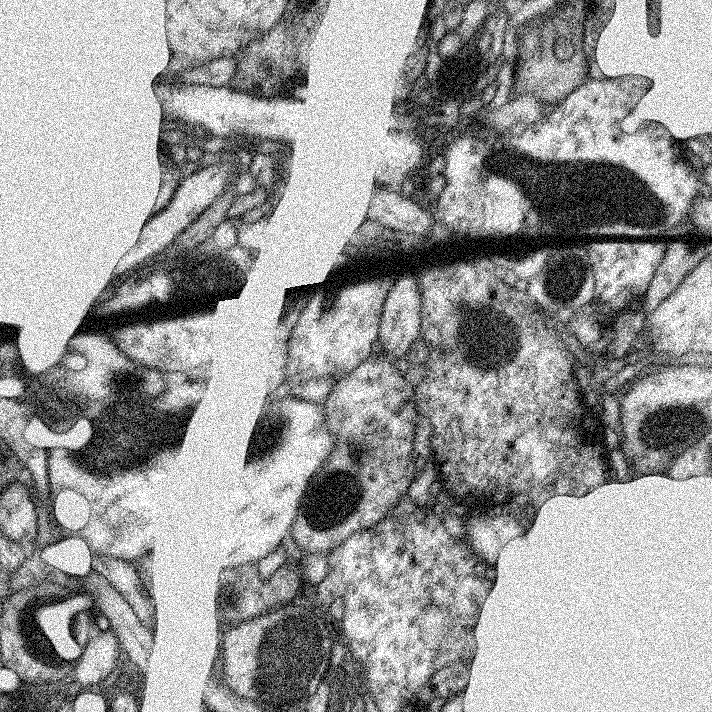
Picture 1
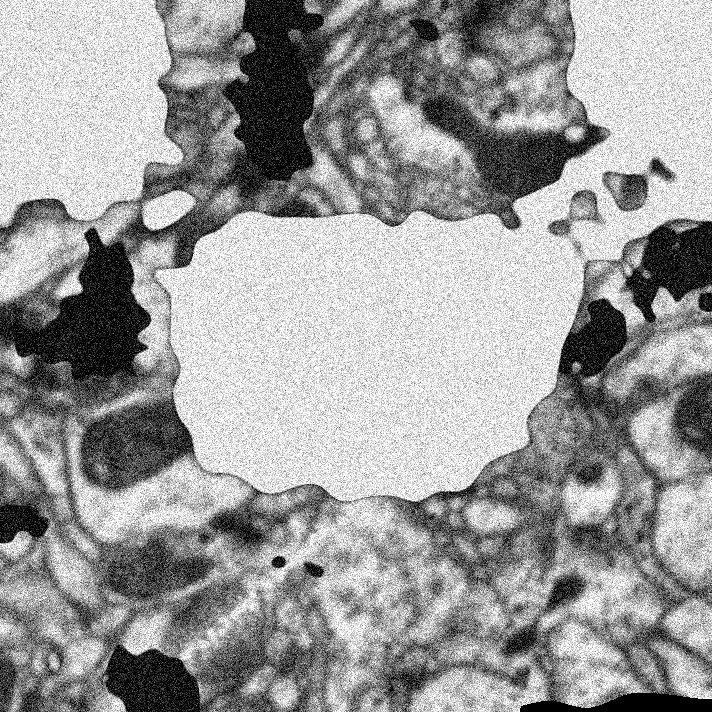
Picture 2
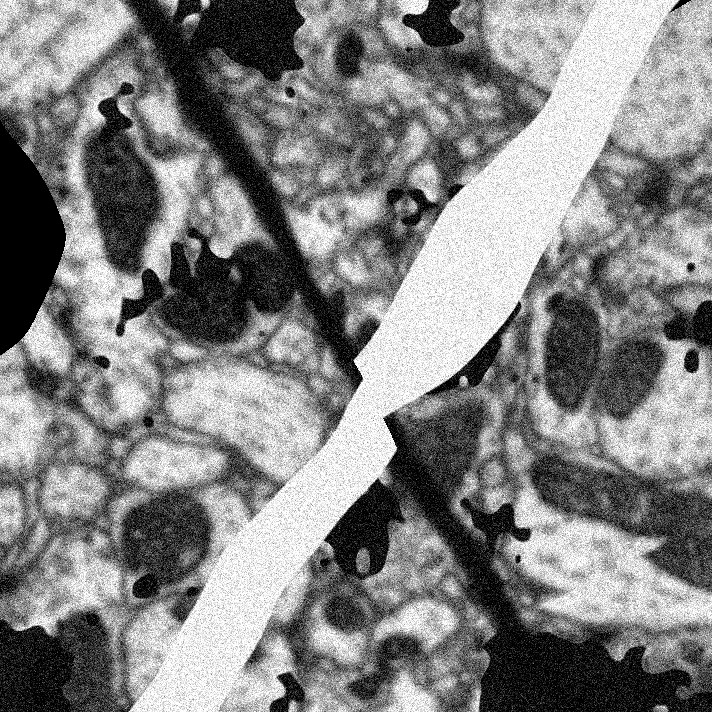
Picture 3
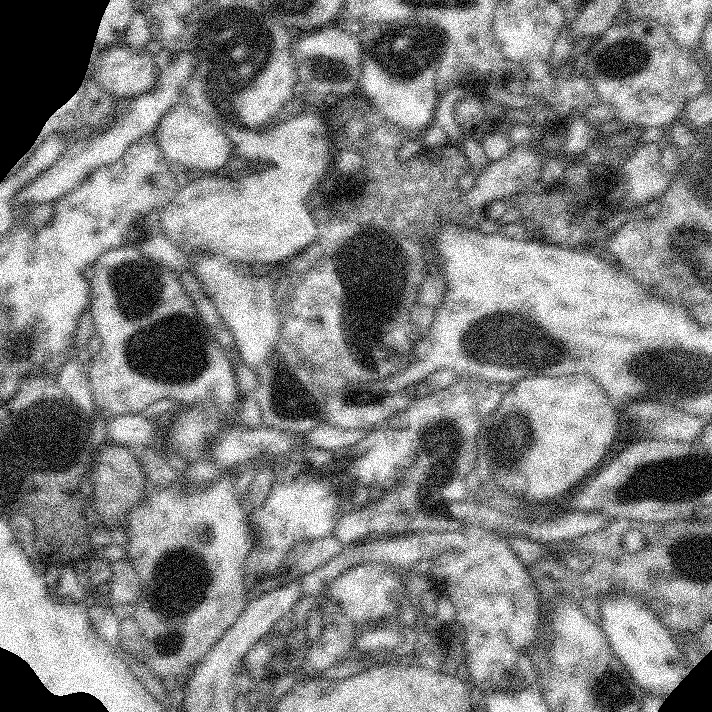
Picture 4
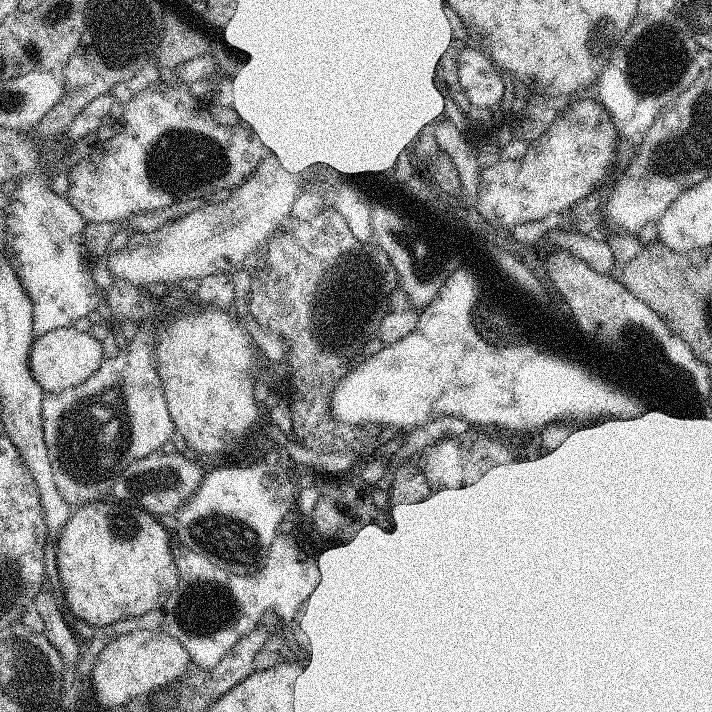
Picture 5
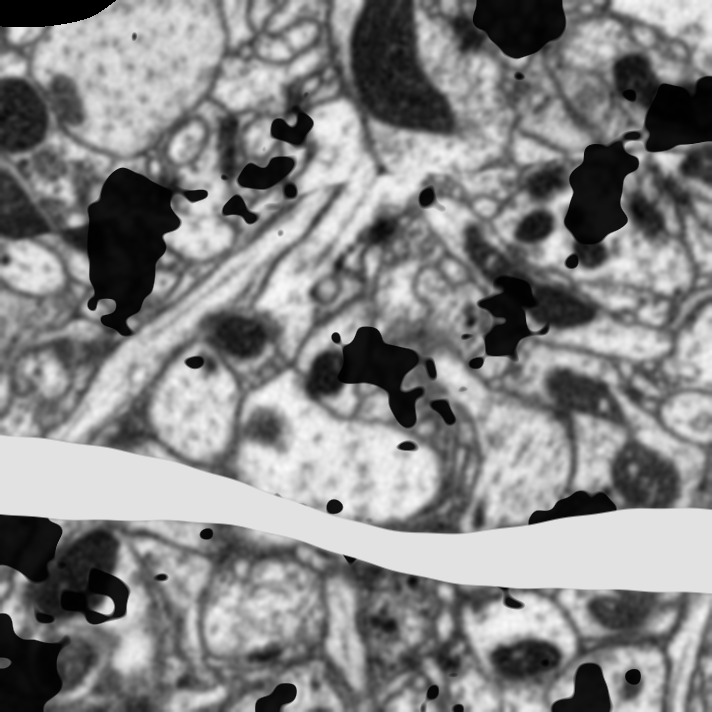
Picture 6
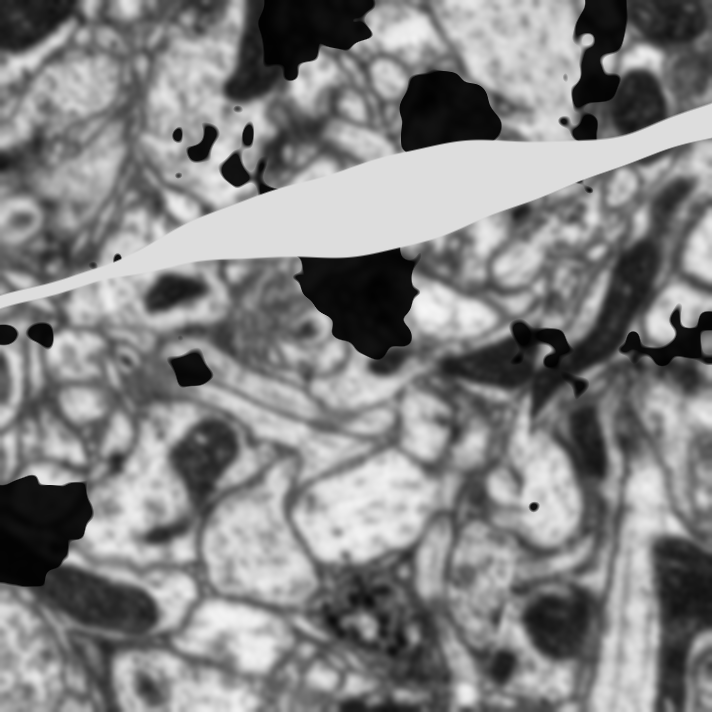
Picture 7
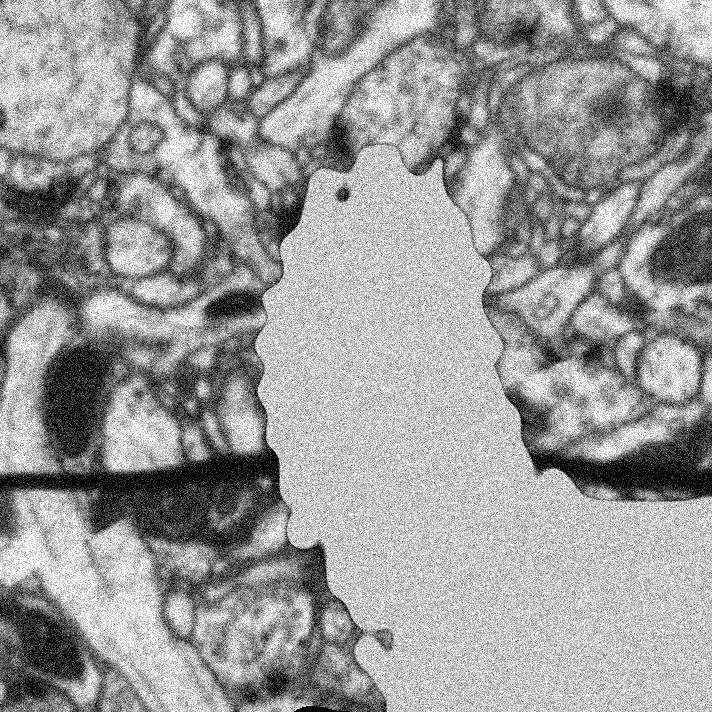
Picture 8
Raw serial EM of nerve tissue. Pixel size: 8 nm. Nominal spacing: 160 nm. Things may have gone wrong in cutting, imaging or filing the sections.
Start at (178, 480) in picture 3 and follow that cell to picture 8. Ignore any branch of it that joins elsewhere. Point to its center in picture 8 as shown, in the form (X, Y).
(669, 370)

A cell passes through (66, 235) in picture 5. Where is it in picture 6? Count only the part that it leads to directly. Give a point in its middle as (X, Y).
(702, 362)

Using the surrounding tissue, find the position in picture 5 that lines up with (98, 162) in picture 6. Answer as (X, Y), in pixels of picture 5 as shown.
(569, 112)

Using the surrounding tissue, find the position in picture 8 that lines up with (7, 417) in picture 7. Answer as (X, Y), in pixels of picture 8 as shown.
(651, 305)

